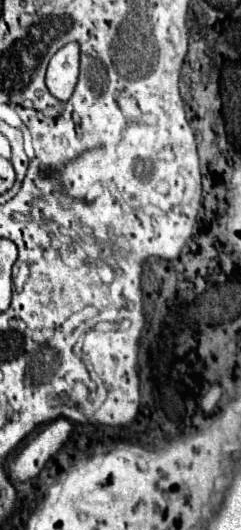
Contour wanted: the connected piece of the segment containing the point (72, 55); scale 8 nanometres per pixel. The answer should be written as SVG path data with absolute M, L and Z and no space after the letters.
M76 41L66 43L50 59L48 73L46 73L46 85L56 99L60 101L70 99L76 87L76 81L78 81L78 63L80 63L80 47Z

